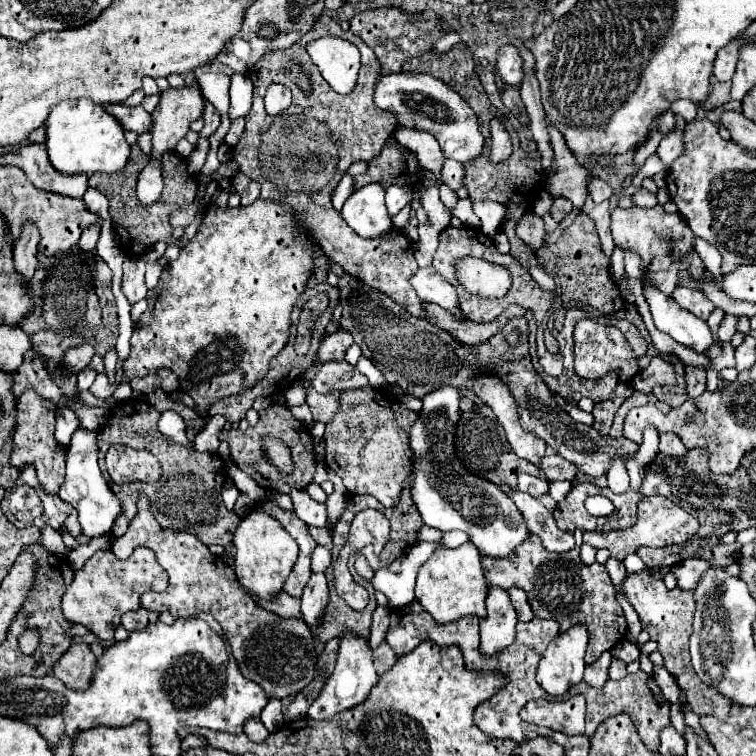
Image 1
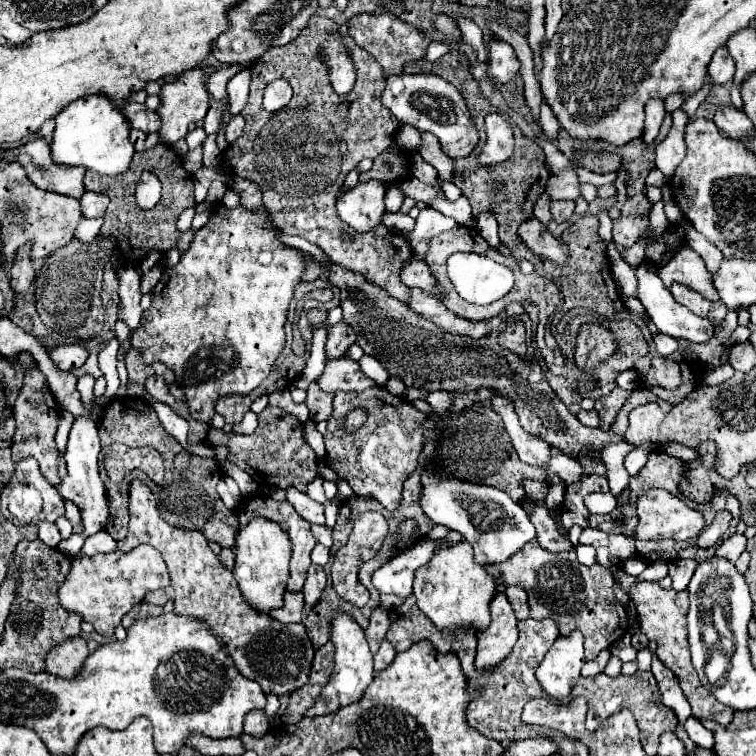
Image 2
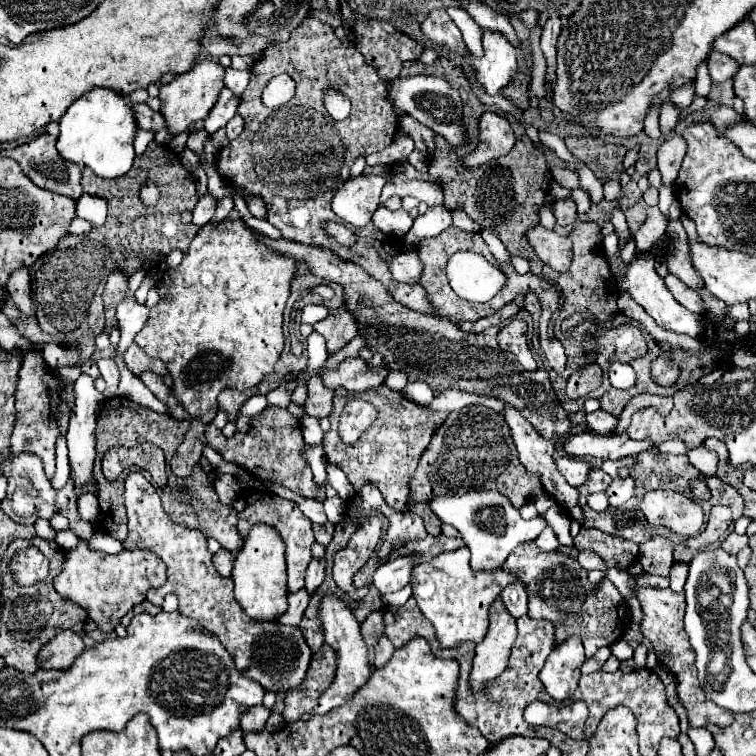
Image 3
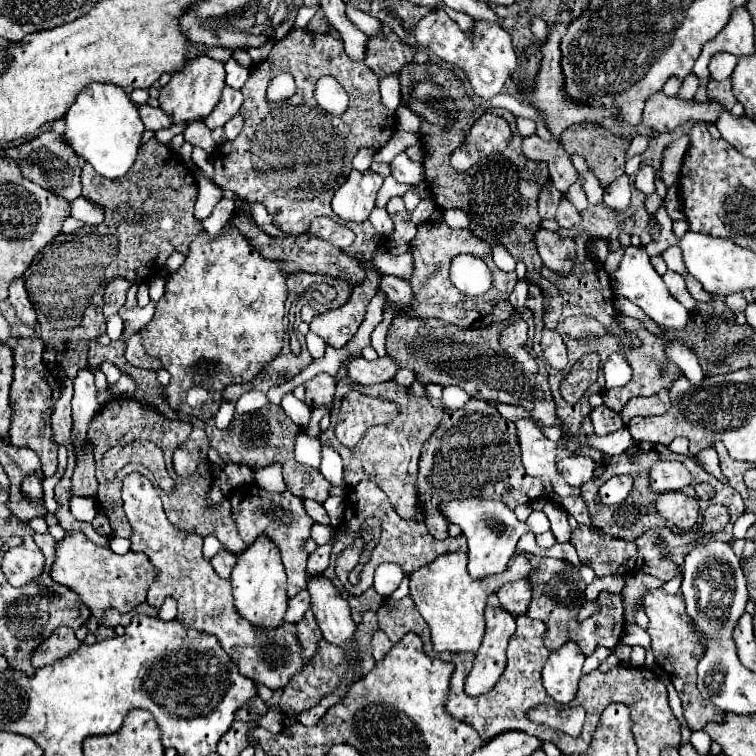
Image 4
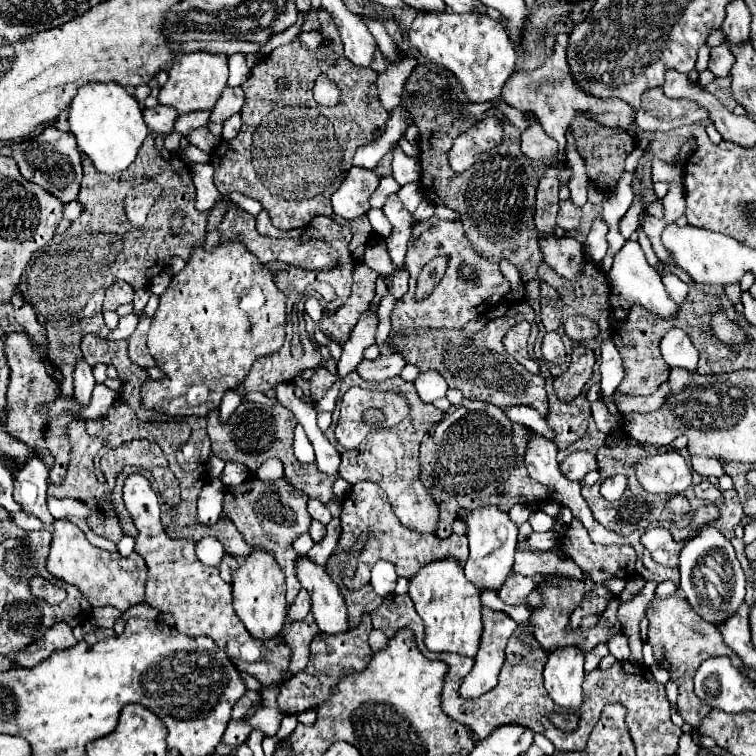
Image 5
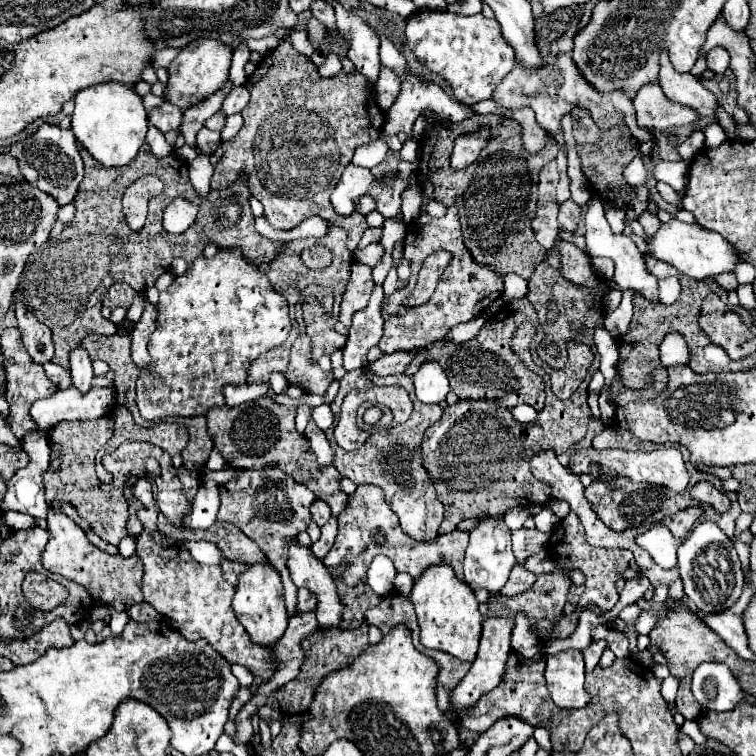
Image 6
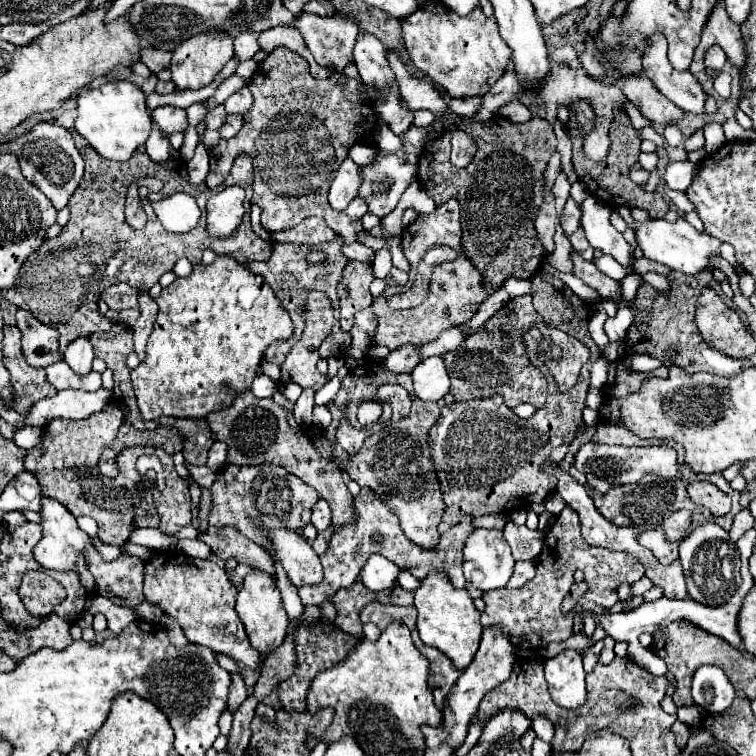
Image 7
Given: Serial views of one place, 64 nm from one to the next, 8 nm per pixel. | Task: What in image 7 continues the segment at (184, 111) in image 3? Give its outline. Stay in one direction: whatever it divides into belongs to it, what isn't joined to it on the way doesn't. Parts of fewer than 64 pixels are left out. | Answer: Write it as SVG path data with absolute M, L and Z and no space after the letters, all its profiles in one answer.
M196 34L194 38L182 42L182 46L178 46L174 50L172 62L170 62L170 72L172 72L172 82L176 84L176 90L198 90L208 86L216 74L224 68L224 64L232 58L234 54L234 46L232 46L232 38L226 34Z

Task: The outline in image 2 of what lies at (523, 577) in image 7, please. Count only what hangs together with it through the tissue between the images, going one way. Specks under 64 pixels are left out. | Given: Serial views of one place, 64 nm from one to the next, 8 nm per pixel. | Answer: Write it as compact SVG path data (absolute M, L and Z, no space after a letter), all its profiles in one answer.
M508 586L506 592L504 592L516 612L516 618L518 620L526 620L530 618L530 608L528 608L528 596L526 592L520 588L520 586Z

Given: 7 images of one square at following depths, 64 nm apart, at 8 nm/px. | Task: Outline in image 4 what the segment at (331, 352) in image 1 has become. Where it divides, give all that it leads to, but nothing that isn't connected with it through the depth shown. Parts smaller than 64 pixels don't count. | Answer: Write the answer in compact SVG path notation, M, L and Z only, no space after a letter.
M366 270L366 274L370 274L370 282L366 282L362 290L352 290L350 300L344 306L338 310L326 310L310 322L310 330L322 336L332 348L342 348L364 320L366 306L374 296L374 286L380 284L380 274L374 274L374 270Z

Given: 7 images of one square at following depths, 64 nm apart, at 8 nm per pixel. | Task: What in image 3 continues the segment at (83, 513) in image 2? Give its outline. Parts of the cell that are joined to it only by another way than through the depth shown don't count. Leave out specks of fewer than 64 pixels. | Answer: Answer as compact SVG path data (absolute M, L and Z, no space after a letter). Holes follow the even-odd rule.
M82 374L76 382L74 382L74 392L76 392L76 406L70 414L70 426L68 426L68 460L70 460L70 480L74 482L74 494L76 498L84 496L84 494L98 494L98 482L94 478L92 466L96 460L96 418L98 412L102 408L104 396L100 392L96 392L94 388L94 378L88 374ZM56 531L55 542L64 549L64 551L75 548L79 542L79 538L71 531Z

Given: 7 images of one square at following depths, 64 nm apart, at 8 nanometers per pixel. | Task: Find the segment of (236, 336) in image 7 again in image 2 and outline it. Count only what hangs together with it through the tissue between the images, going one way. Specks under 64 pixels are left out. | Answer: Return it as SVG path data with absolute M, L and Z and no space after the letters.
M216 204L212 216L194 234L180 262L162 272L162 278L152 290L152 306L142 312L140 326L130 338L130 346L140 352L144 364L162 362L174 370L188 404L198 404L198 410L190 410L196 420L210 422L220 396L252 392L268 376L286 344L286 314L294 288L302 280L306 258L300 250L282 244L278 234L280 230L264 206L258 210L246 210L242 206L228 210L224 204Z

